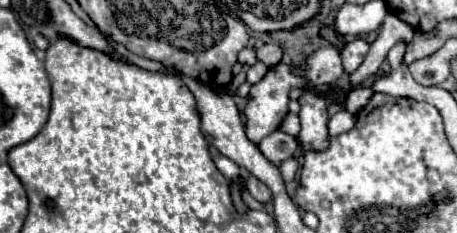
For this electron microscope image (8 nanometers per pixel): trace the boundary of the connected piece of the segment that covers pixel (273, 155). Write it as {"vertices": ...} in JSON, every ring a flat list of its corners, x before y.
{"vertices":[[275,130,273,134,265,136,265,138,257,144,257,148,263,152,263,156,265,156,271,164,279,166,283,160,287,160,287,158,291,158,291,156,295,154,295,150,297,150,297,140,295,140,293,136,289,136,289,134,285,134,285,132,281,132,281,130]]}

